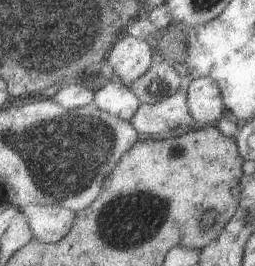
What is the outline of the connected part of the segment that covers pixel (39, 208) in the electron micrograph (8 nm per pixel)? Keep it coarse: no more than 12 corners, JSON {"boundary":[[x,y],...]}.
{"boundary":[[31,204],[24,214],[34,236],[57,244],[73,230],[76,214]]}

